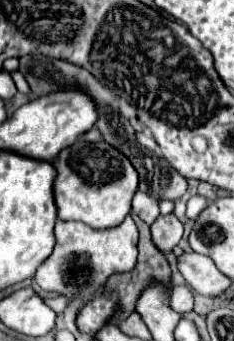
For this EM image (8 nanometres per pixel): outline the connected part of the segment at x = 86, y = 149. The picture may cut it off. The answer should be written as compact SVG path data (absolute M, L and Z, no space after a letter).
M81 139L57 155L55 167L57 179L53 191L59 219L81 221L93 229L109 229L121 225L131 213L131 201L139 185L139 175L131 161L113 145Z

